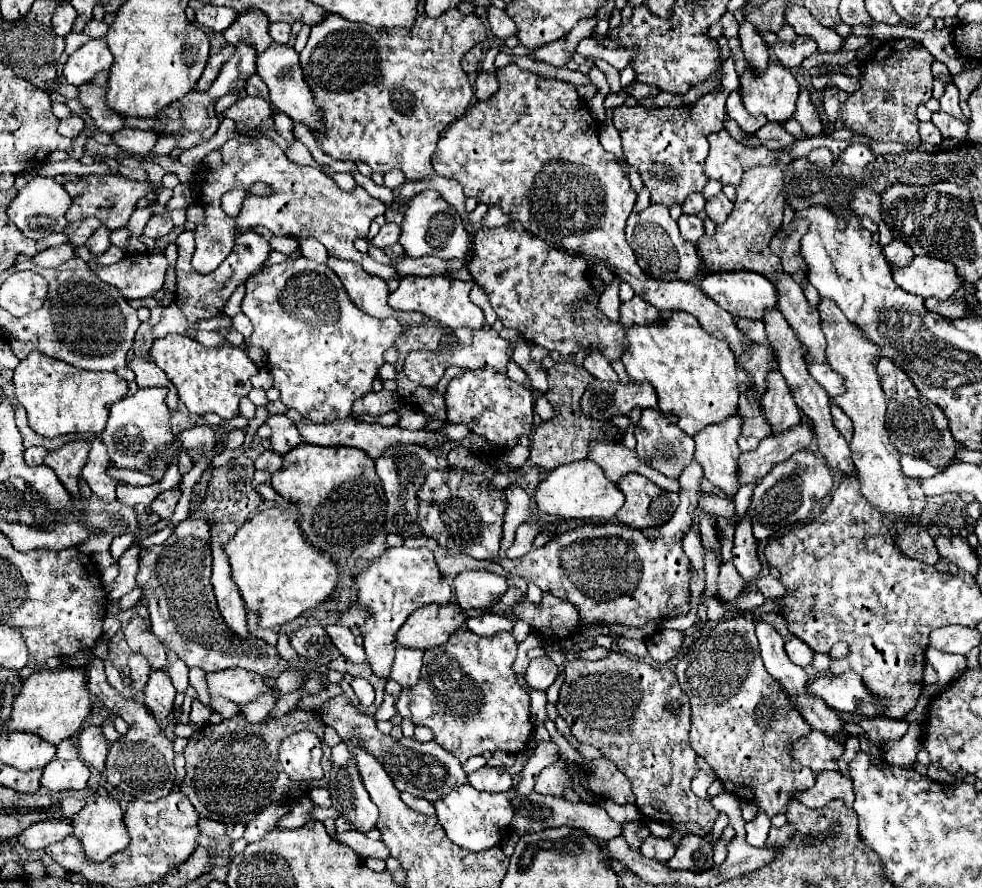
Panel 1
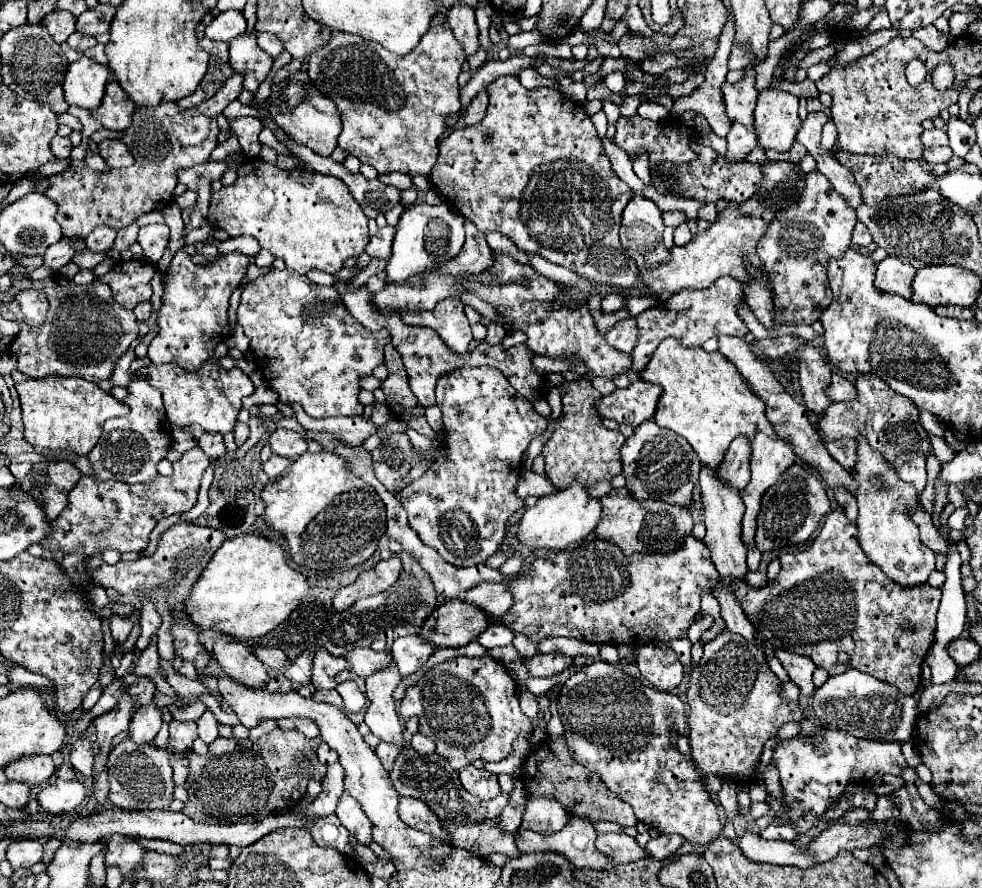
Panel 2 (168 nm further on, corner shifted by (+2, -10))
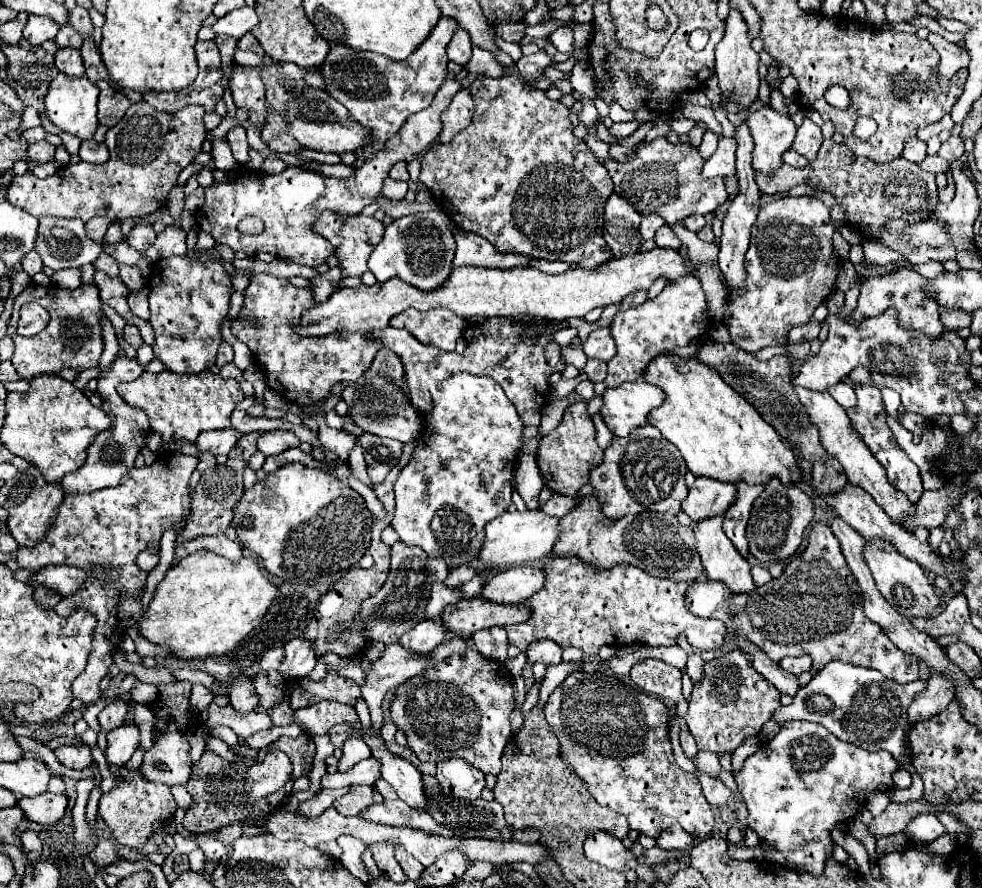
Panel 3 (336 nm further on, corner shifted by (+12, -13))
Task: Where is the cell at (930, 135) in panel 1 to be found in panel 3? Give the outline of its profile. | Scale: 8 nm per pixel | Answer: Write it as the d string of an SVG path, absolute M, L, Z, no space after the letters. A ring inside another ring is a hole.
M927 156L921 164L919 164L923 170L931 172L931 174L939 174L939 172L945 172L949 168L949 162L939 158L939 156Z

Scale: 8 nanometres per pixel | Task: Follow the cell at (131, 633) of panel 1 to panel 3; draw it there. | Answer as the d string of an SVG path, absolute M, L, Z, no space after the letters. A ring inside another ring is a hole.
M121 698L113 700L111 704L107 704L107 706L101 710L101 714L99 714L99 724L101 724L101 728L103 728L105 732L109 732L109 730L115 730L115 728L123 726L123 724L125 724L125 714L127 714L127 710L129 710L129 706L127 706L127 702L121 700Z

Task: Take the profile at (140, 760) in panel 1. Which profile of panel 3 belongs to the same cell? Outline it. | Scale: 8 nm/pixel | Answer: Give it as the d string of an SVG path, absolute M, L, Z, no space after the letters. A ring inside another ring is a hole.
M111 768L111 772L117 776L117 786L109 792L109 794L103 794L101 800L99 800L99 816L105 820L105 824L111 828L113 832L113 838L127 846L127 848L143 848L143 844L147 842L147 838L153 834L153 828L155 824L159 822L165 822L167 818L171 818L177 810L177 804L169 792L169 786L165 784L149 784L143 774L139 774L139 770L127 770L127 768Z

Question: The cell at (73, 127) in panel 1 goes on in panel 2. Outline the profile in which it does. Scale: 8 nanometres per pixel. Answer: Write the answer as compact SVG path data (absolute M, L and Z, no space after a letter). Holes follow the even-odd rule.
M57 135L57 137L51 141L51 151L53 151L55 157L67 159L69 153L71 153L71 139L69 139L69 137L59 137L59 135Z

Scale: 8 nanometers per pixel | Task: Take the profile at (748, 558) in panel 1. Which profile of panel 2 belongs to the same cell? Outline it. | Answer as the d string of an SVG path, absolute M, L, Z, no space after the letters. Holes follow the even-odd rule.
M759 433L753 439L753 453L751 453L751 481L747 483L747 487L741 491L741 499L745 503L745 515L743 515L743 543L747 547L747 567L749 571L757 571L759 569L759 561L761 561L761 553L753 543L755 537L755 517L759 513L761 507L761 495L779 479L779 475L795 463L795 453L789 441L783 441L779 437L767 437L765 433Z

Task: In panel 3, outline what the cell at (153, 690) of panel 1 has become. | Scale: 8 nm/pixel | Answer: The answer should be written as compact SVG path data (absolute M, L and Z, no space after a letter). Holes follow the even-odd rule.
M123 724L107 734L107 764L109 766L125 766L127 760L137 750L139 730L135 724Z

